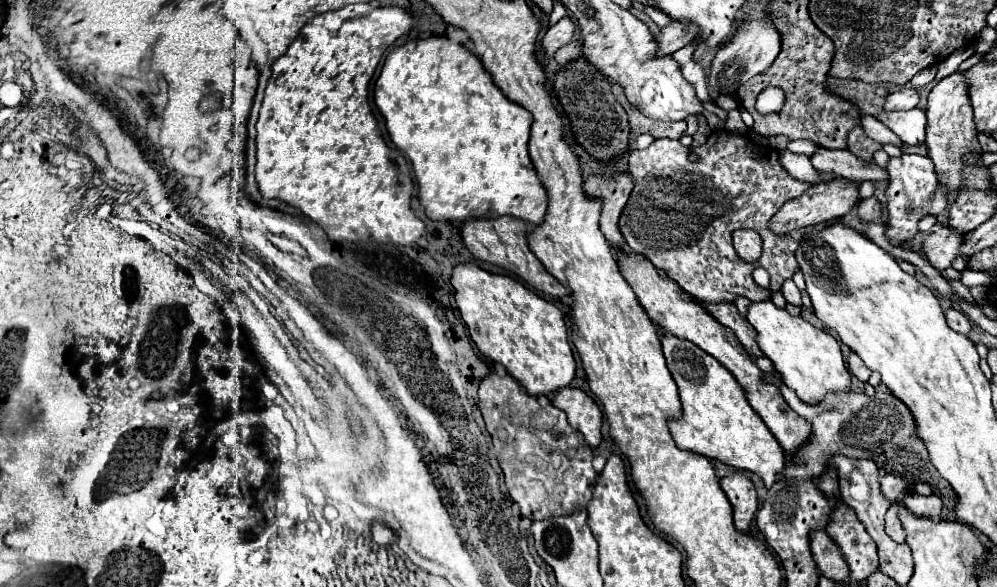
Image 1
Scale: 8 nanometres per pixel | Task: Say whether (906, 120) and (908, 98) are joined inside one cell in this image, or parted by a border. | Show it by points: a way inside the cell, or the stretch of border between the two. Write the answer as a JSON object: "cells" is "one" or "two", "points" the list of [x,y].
{"cells":"two","points":[[884,110],[887,110],[888,112],[895,112],[910,111],[911,109],[917,108]]}

